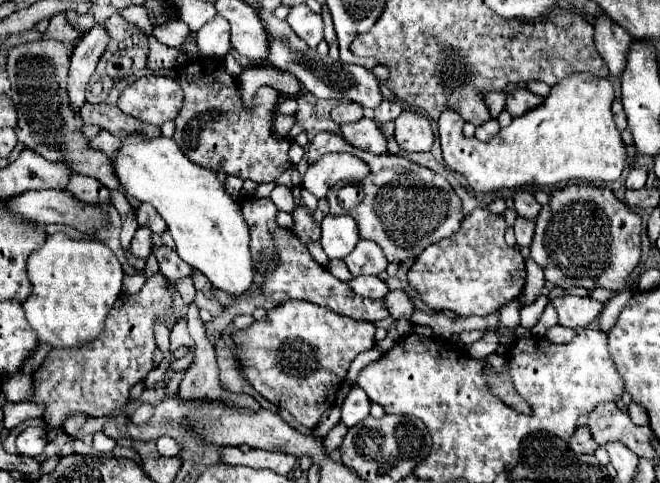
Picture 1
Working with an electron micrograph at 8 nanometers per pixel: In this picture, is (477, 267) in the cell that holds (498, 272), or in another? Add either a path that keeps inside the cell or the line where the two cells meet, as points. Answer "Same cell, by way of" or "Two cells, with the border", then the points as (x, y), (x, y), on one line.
Same cell, by way of (487, 272)

